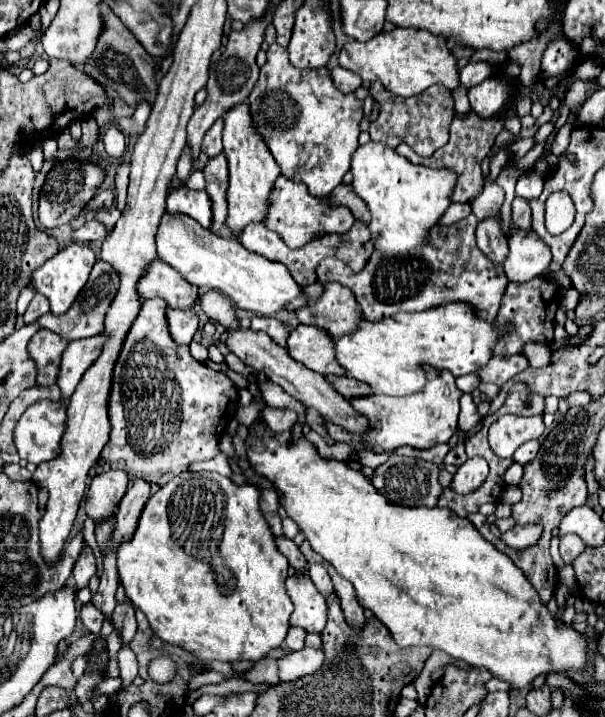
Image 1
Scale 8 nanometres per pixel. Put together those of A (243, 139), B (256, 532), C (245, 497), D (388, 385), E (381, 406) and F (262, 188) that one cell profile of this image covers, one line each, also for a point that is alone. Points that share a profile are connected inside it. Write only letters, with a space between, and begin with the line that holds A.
A F
B C
D
E

